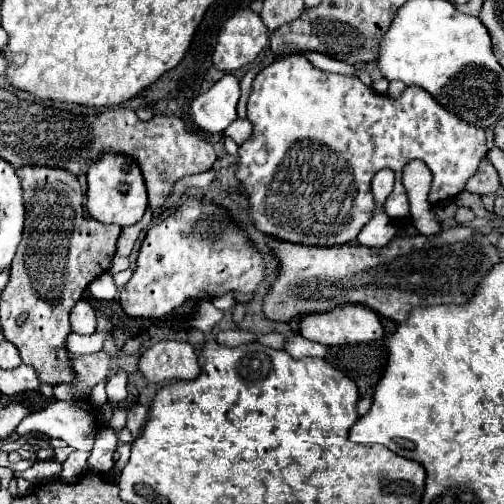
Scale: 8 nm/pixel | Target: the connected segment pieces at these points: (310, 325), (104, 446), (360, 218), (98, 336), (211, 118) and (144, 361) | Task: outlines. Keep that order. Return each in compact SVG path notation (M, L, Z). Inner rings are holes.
M345 304L337 306L331 312L325 314L307 314L301 318L301 336L319 342L325 346L345 346L345 344L361 344L361 342L371 342L383 338L383 326L371 308L365 308L361 304Z
M109 427L98 429L93 445L93 452L89 456L89 468L97 474L109 472L115 464L113 454L116 452L118 438L115 432Z
M303 54L279 56L257 74L247 104L247 118L253 122L253 136L239 146L237 180L247 190L249 218L263 234L303 246L343 246L353 242L373 216L375 198L371 192L371 178L381 168L395 172L391 206L385 206L385 214L391 220L403 220L409 216L409 200L401 184L401 172L407 162L419 158L427 164L433 174L429 202L437 206L445 200L453 200L465 190L467 180L477 172L481 158L489 150L483 128L473 126L443 108L427 90L407 86L399 98L379 94L371 86L365 86L357 76L317 70Z
M95 332L91 336L81 336L81 334L69 334L67 338L67 348L73 354L95 354L101 350L105 340L103 332Z
M225 74L205 94L197 96L189 106L189 116L205 132L223 132L237 118L237 102L241 96L239 80Z
M161 340L145 348L139 358L139 370L149 382L195 380L199 376L195 348L179 340Z

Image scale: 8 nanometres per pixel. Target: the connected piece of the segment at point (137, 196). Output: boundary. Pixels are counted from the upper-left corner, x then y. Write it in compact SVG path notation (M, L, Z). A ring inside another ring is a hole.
M107 154L105 158L101 158L89 168L87 182L89 182L89 190L87 190L85 208L93 220L103 224L117 224L125 228L137 224L143 218L147 210L147 190L141 170L133 160L125 156Z

